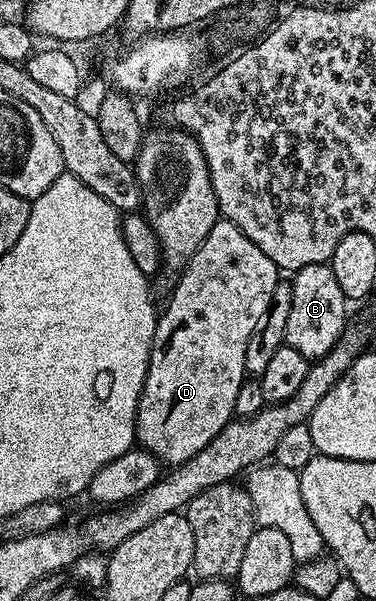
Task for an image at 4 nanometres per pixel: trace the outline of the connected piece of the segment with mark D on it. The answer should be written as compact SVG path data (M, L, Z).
M219 218L218 224L212 229L212 233L208 233L208 237L204 237L204 245L200 245L200 249L196 249L196 253L186 262L186 266L182 268L177 279L178 284L175 285L174 292L171 293L170 300L166 303L166 308L163 311L161 308L158 315L154 340L150 346L146 380L142 386L142 396L138 402L138 416L134 422L134 433L140 447L150 451L162 465L187 463L192 457L196 457L196 453L200 453L200 449L204 449L204 445L208 445L208 441L212 441L212 437L216 437L235 418L236 393L240 393L240 385L247 378L246 350L248 349L248 341L257 333L260 321L268 313L272 293L276 293L280 282L280 272L278 266L272 261L272 257L267 257L261 251L260 245L248 241L248 237L244 237L244 233L240 233L240 229L232 226L228 220Z

